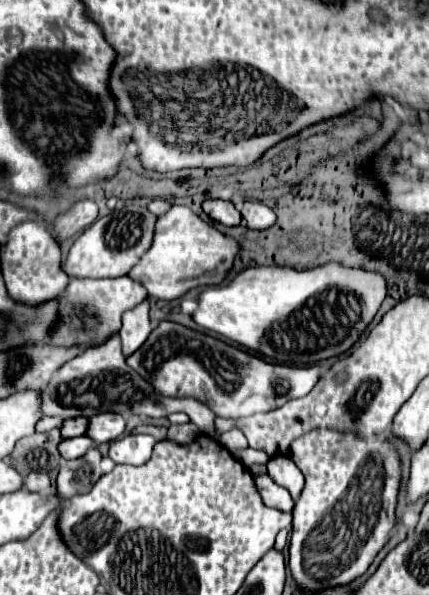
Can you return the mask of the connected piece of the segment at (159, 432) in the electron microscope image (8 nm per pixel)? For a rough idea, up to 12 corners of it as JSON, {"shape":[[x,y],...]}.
{"shape":[[139,425],[133,433],[149,433],[163,441],[167,429],[153,425]]}

